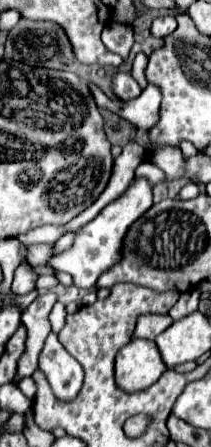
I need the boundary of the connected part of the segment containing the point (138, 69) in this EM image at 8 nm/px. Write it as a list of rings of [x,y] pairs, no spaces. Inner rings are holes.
[[[137,53],[135,61],[133,61],[133,77],[135,77],[135,81],[139,83],[141,89],[147,87],[147,81],[145,81],[145,65],[147,65],[147,55],[145,53]]]

